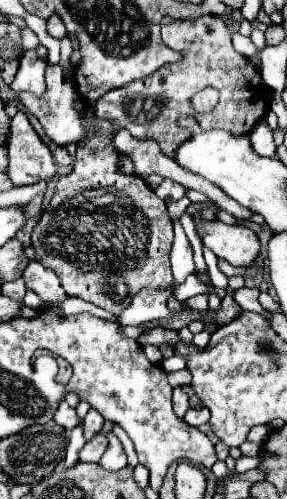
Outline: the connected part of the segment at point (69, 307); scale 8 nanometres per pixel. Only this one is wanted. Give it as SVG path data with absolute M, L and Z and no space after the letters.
M68 296L64 301L59 303L48 303L50 307L57 307L68 317L71 315L77 315L83 312L92 313L92 315L101 318L103 320L109 322L119 322L118 316L97 307L96 305L83 301L81 298L78 297L71 297Z

